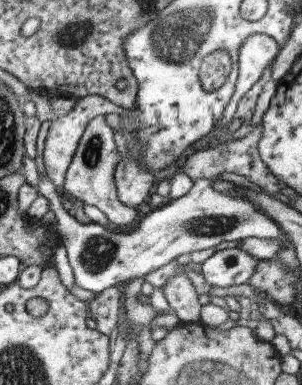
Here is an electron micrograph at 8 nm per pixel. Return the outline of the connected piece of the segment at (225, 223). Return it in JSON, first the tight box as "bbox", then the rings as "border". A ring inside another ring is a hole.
{"bbox":[37,173,280,296],"border":[[[46,173],[40,177],[37,176],[37,192],[48,200],[51,211],[55,214],[57,222],[54,226],[57,228],[57,234],[59,234],[61,243],[65,247],[67,261],[69,261],[69,266],[73,271],[74,287],[81,288],[90,296],[110,287],[119,286],[119,283],[129,283],[133,279],[144,277],[173,259],[188,257],[191,252],[211,248],[220,242],[237,242],[243,240],[243,238],[253,237],[263,239],[280,237],[277,223],[259,212],[259,209],[250,200],[244,198],[242,194],[234,194],[234,192],[217,192],[212,188],[210,179],[195,179],[186,194],[177,199],[172,199],[169,203],[165,202],[163,205],[155,207],[153,212],[139,218],[135,228],[131,228],[127,232],[107,230],[107,228],[94,223],[81,224],[74,217],[69,216],[67,210],[64,210],[61,206],[63,197],[51,184],[51,180]]]}

